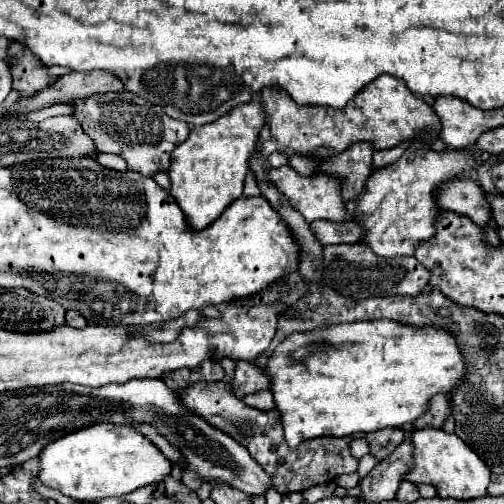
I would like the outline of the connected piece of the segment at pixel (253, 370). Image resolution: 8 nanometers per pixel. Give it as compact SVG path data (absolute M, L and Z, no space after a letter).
M236 363L236 371L234 371L234 379L232 379L232 393L238 399L244 399L248 393L268 389L268 383L270 383L270 379L256 365Z

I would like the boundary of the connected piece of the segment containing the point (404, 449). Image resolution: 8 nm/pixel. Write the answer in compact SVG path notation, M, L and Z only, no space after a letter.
M404 441L390 457L376 465L364 479L360 479L360 501L382 503L396 497L402 475L412 465L412 443Z

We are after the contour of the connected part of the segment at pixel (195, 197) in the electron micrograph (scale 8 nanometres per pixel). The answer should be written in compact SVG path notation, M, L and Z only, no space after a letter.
M260 95L242 103L222 115L218 121L194 127L186 141L182 141L172 155L170 195L182 207L192 229L206 229L216 221L224 209L242 195L244 179L248 173L250 155L258 147L258 135L264 127L264 111L260 109Z

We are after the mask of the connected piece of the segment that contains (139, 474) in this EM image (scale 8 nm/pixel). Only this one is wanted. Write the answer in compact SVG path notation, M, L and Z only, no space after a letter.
M96 423L94 427L74 431L74 435L64 435L62 439L50 443L50 447L46 447L38 459L38 479L44 485L58 489L62 495L74 501L88 503L104 497L124 497L138 487L162 483L172 469L172 463L148 437L136 429L114 423Z

